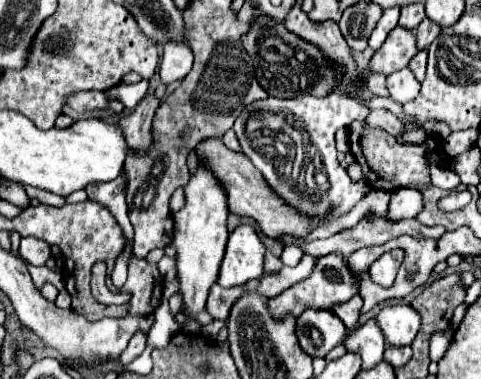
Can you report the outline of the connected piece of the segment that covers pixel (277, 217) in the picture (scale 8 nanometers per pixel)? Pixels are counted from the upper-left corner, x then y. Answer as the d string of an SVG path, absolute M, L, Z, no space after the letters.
M219 138L201 142L197 146L197 156L217 174L217 178L225 186L229 210L233 214L253 218L259 224L259 228L263 230L263 234L267 234L269 238L275 238L275 240L279 240L283 236L305 238L309 232L313 232L313 228L319 226L321 218L305 218L305 214L297 214L297 210L293 210L283 198L277 198L277 194L273 194L273 190L265 182L263 174L249 162L249 158L245 158L243 152L229 150Z

